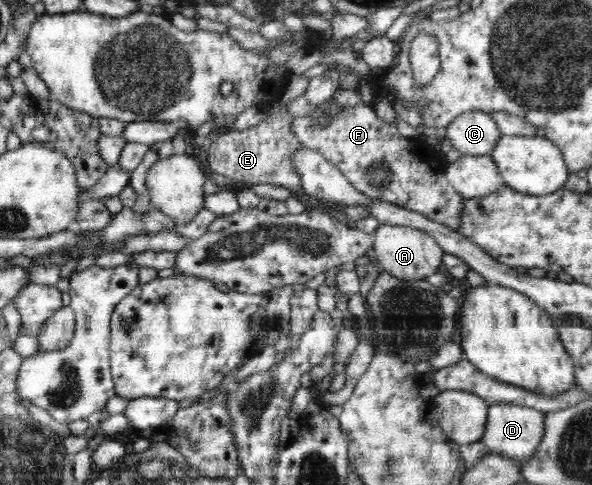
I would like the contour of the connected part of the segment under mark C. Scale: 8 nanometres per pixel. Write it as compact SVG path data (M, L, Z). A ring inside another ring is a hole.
M473 110L456 117L446 127L446 137L460 155L488 154L502 134L490 112Z

